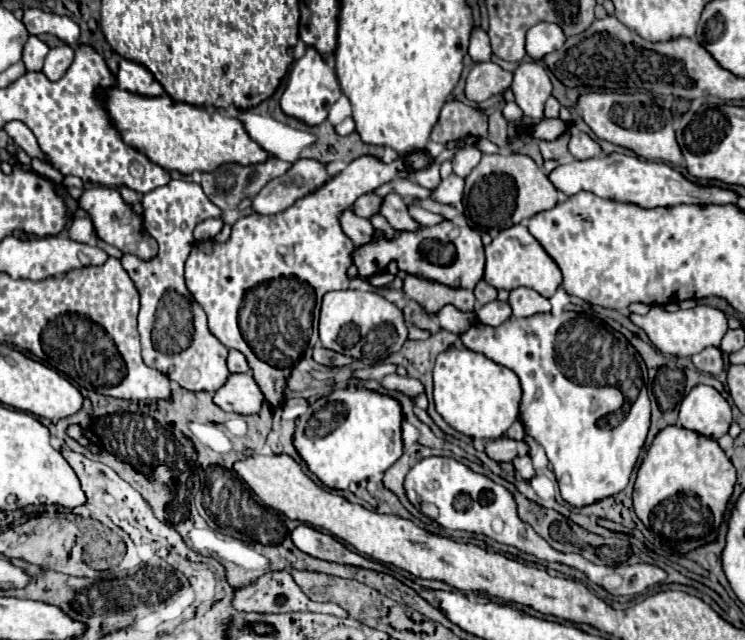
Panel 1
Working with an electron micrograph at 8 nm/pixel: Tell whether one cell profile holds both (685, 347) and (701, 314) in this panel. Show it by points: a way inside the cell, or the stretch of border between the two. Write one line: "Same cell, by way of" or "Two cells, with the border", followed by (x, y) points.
Same cell, by way of (695, 334)

